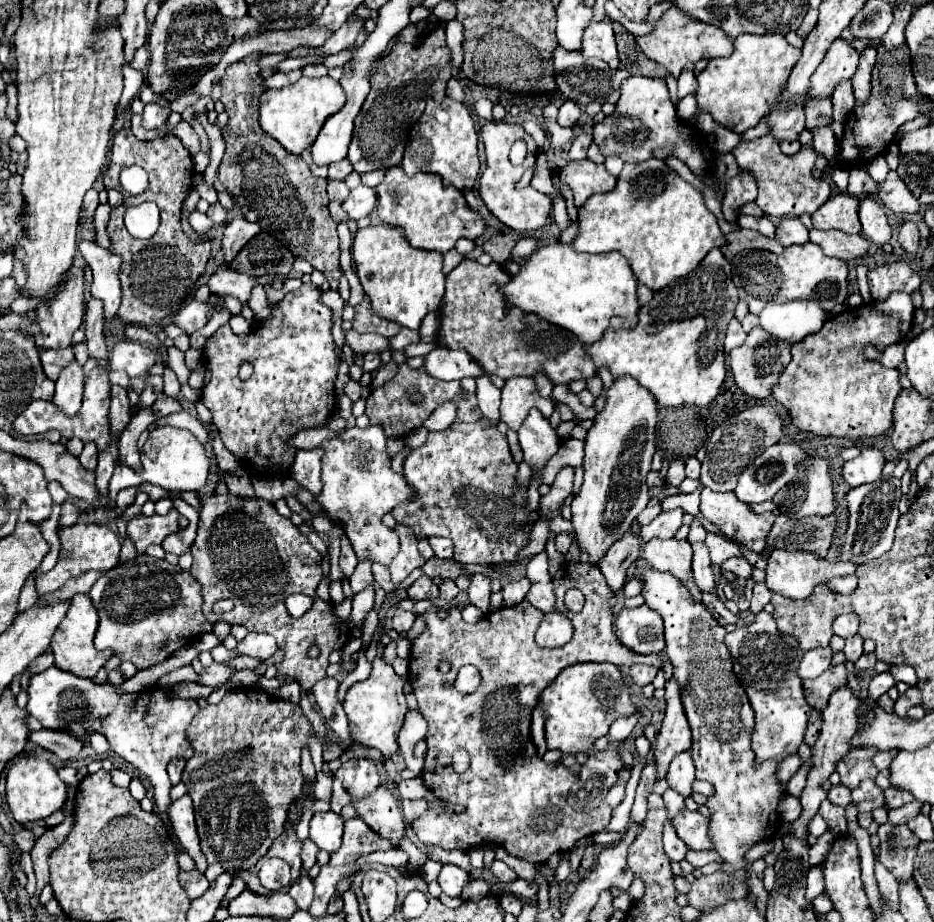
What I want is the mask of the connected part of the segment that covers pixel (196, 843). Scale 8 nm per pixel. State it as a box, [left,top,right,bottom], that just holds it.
[170,795,208,873]

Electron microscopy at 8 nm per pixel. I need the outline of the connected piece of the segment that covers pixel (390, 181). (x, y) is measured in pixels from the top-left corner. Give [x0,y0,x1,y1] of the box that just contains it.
[376,167,486,253]

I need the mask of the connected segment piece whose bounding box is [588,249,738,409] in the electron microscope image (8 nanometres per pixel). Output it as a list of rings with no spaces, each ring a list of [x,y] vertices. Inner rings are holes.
[[[712,249],[690,275],[654,293],[654,299],[638,311],[636,327],[626,329],[622,319],[612,323],[602,339],[588,347],[596,367],[608,363],[614,377],[632,375],[654,393],[662,409],[688,403],[708,405],[726,379],[724,337],[738,303],[738,289],[724,267],[730,267],[730,263],[720,249]],[[646,325],[656,325],[658,333],[648,335]]]

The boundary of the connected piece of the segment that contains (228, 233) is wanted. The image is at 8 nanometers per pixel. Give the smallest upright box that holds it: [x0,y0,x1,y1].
[222,217,260,267]

